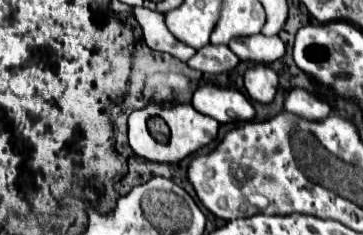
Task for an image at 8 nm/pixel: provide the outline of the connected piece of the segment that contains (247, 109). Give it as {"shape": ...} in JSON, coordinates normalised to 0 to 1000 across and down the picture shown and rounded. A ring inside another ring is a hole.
{"shape":[[[556,362],[529,413],[529,455],[545,481],[595,506],[601,523],[694,515],[705,498],[694,438],[639,370]]]}

